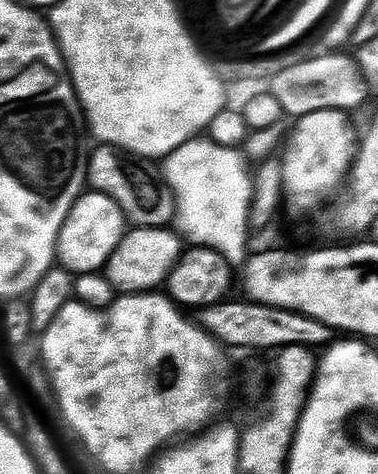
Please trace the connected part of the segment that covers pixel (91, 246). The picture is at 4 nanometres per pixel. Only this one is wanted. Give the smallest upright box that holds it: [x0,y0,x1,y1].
[56,191,127,275]

